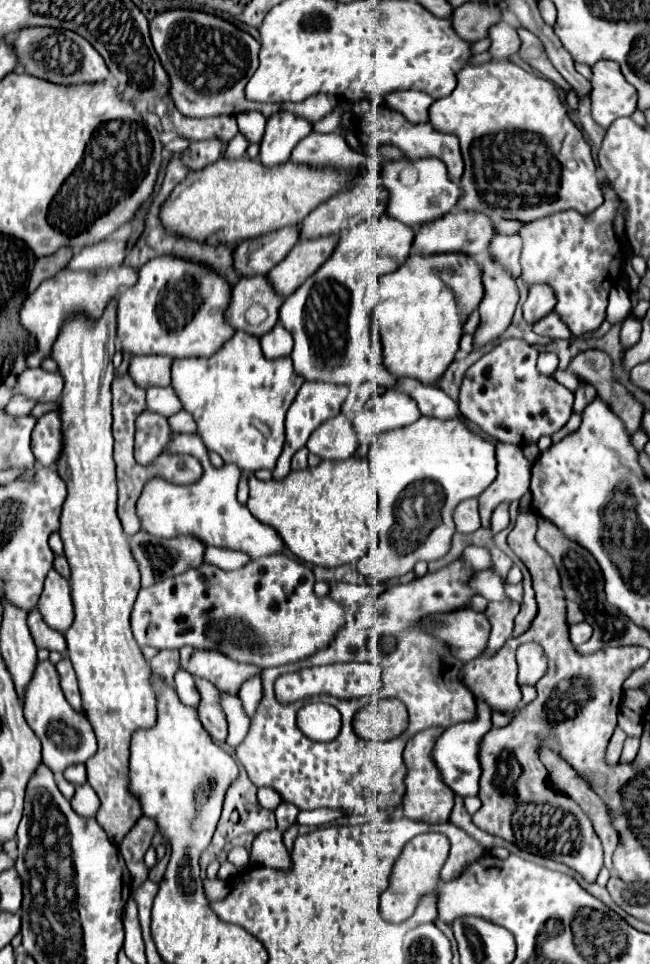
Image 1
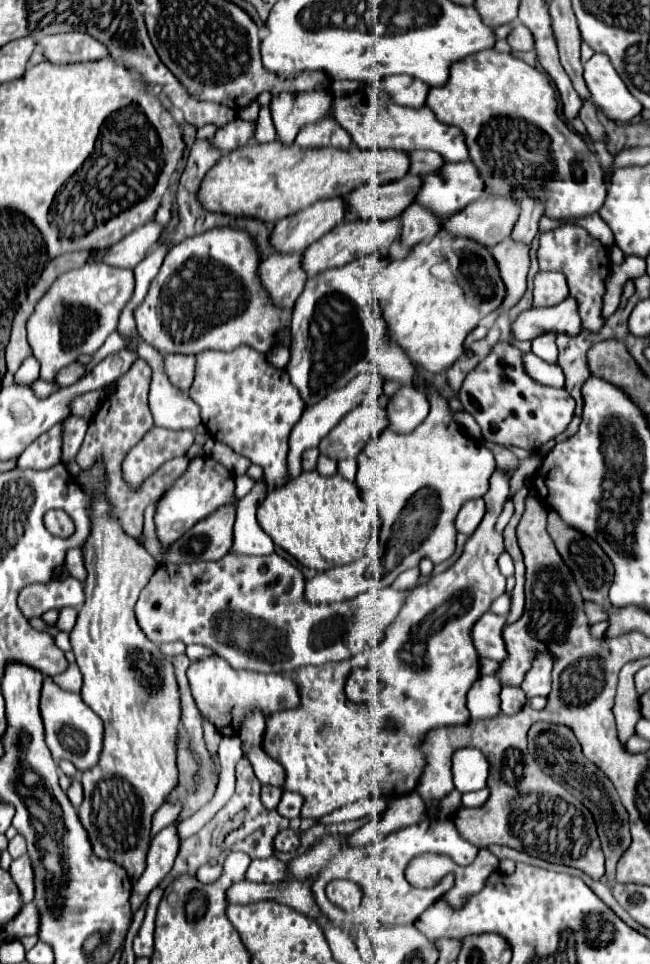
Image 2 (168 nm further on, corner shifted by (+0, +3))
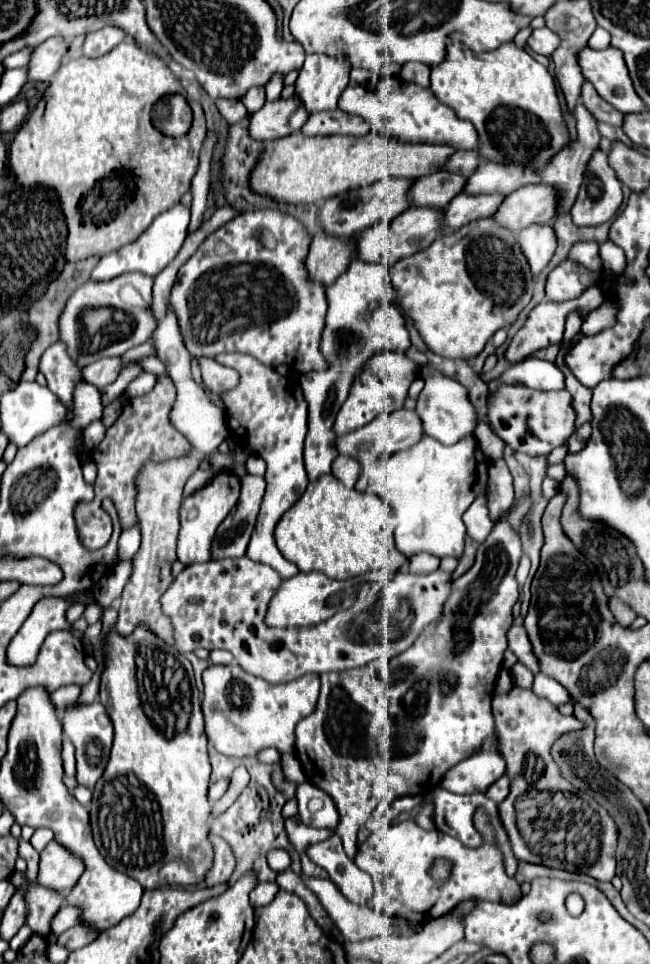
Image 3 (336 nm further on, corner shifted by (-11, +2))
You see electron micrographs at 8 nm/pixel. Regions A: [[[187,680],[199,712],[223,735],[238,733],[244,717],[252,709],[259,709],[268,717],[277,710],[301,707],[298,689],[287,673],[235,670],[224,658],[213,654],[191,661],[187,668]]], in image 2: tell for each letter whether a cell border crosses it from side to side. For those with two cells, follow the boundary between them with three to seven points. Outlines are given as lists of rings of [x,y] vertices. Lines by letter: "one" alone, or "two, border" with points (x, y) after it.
A: one

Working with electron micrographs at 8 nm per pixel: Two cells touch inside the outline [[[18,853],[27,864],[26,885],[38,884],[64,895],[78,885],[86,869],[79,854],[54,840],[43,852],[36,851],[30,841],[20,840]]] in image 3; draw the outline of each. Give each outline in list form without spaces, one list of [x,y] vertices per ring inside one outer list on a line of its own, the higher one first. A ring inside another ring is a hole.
[[[20,840],[18,848],[19,857],[25,859],[27,871],[24,873],[26,885],[38,884],[38,871],[40,863],[40,852],[31,846],[30,841]]]
[[[53,840],[40,852],[38,885],[66,895],[78,885],[85,869],[79,854]]]

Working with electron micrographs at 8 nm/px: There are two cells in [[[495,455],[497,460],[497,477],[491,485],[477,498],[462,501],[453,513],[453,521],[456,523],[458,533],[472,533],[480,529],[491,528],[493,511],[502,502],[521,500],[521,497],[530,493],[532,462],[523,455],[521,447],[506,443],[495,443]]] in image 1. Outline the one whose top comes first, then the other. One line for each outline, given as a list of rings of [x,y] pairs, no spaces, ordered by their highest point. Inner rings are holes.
[[[495,443],[497,477],[478,498],[481,527],[491,528],[493,511],[502,502],[521,500],[530,493],[532,462],[523,455],[521,447]]]
[[[478,498],[466,499],[458,504],[453,513],[453,521],[456,523],[458,533],[472,533],[472,531],[480,529]]]

